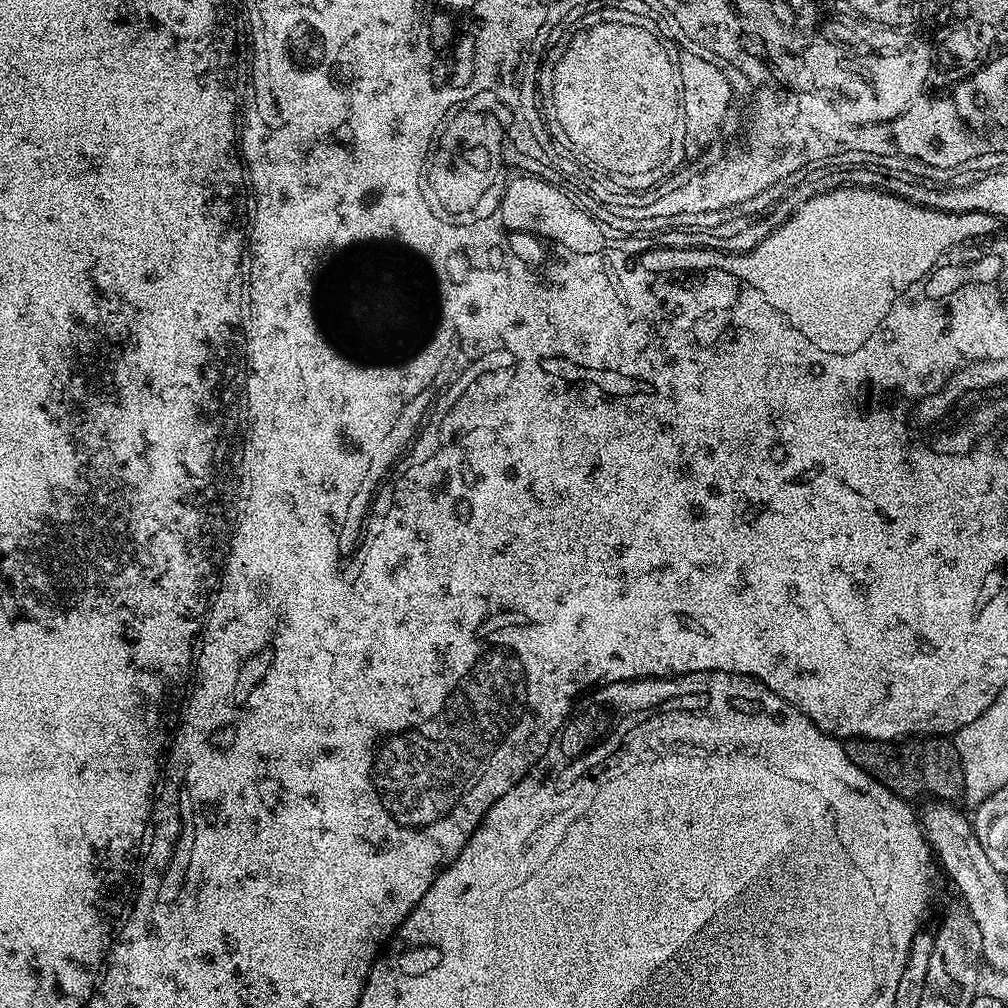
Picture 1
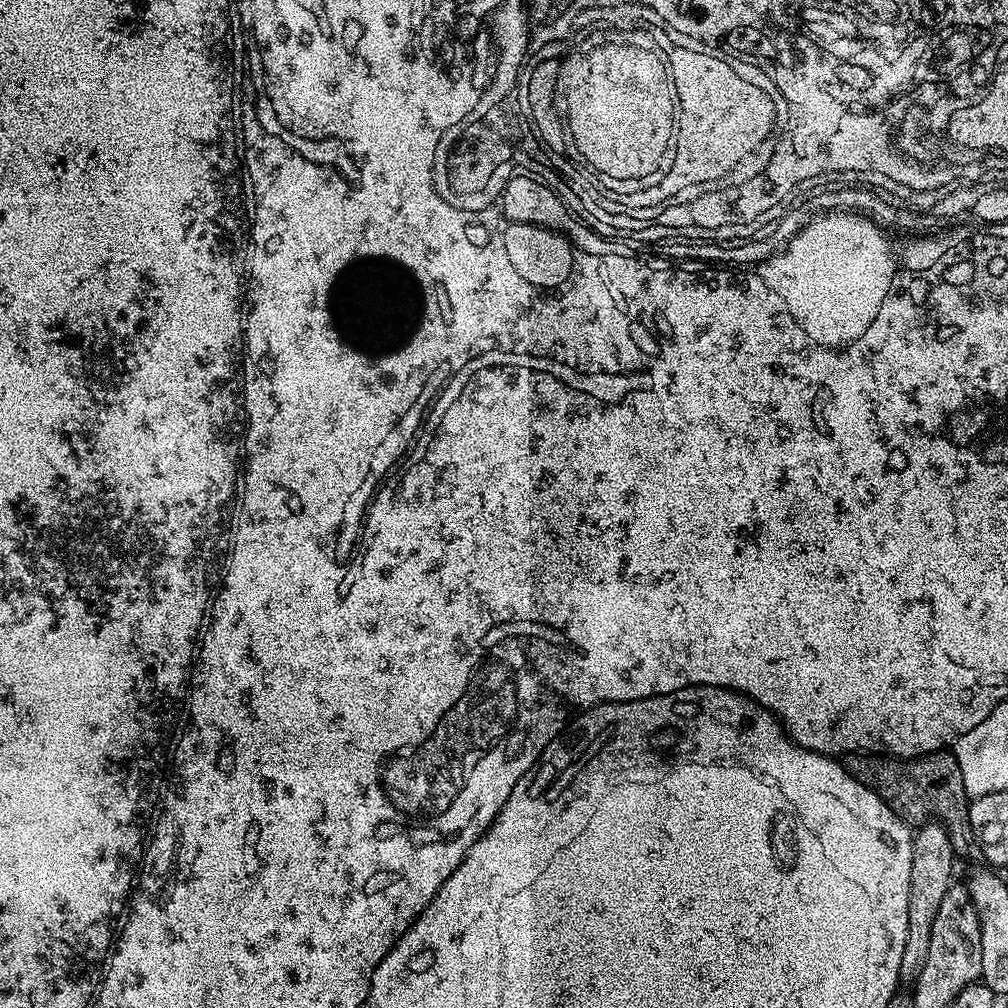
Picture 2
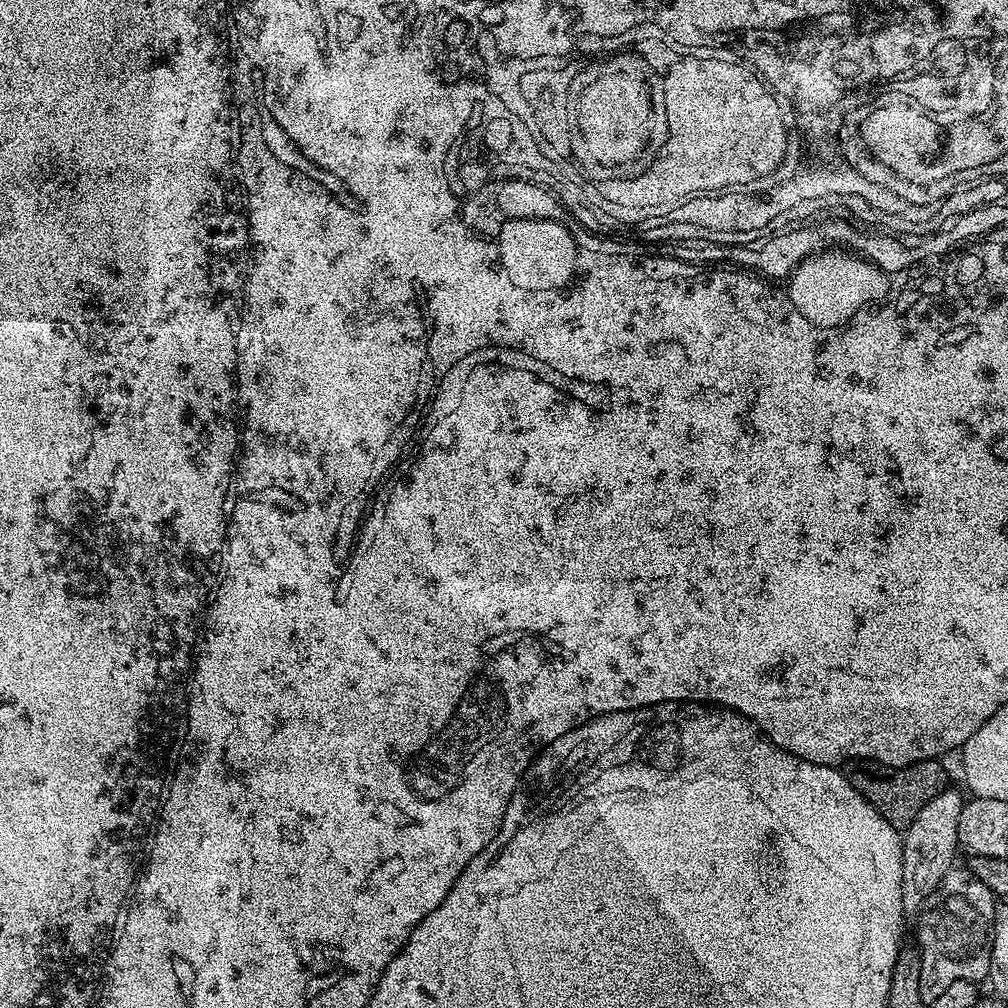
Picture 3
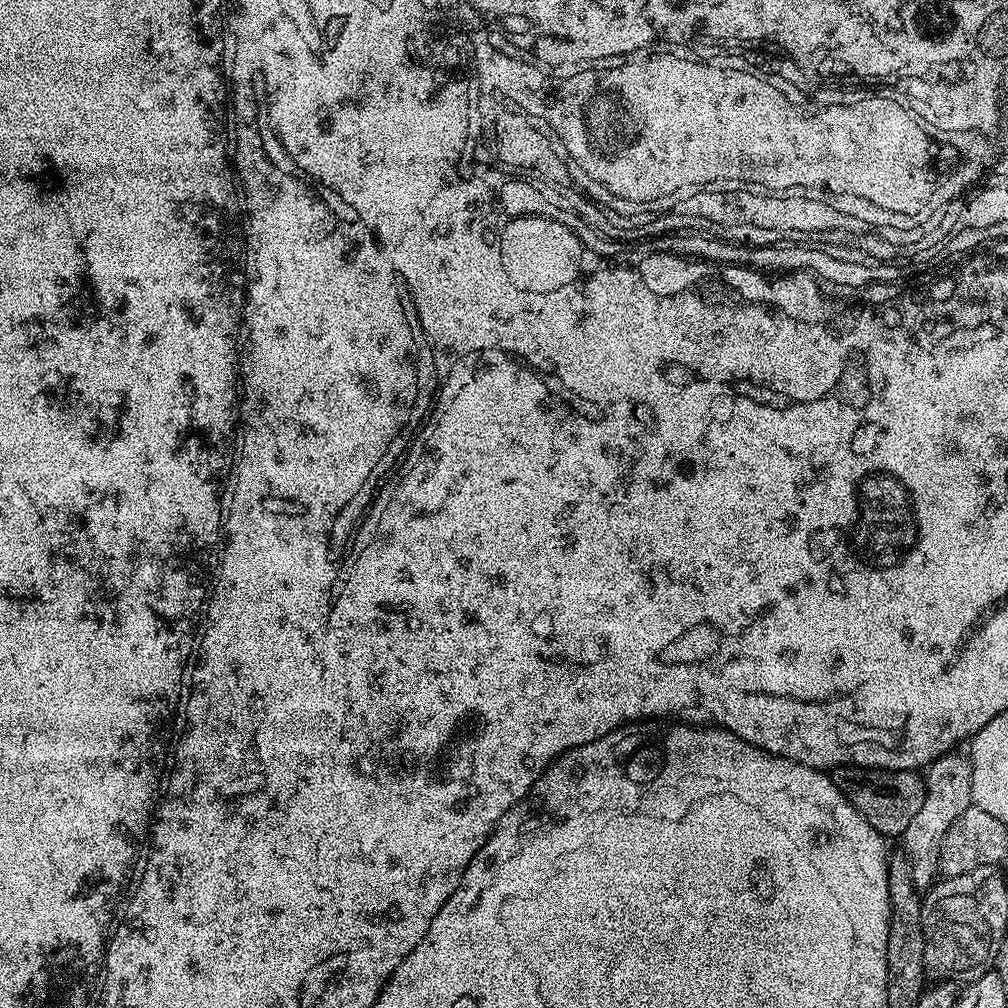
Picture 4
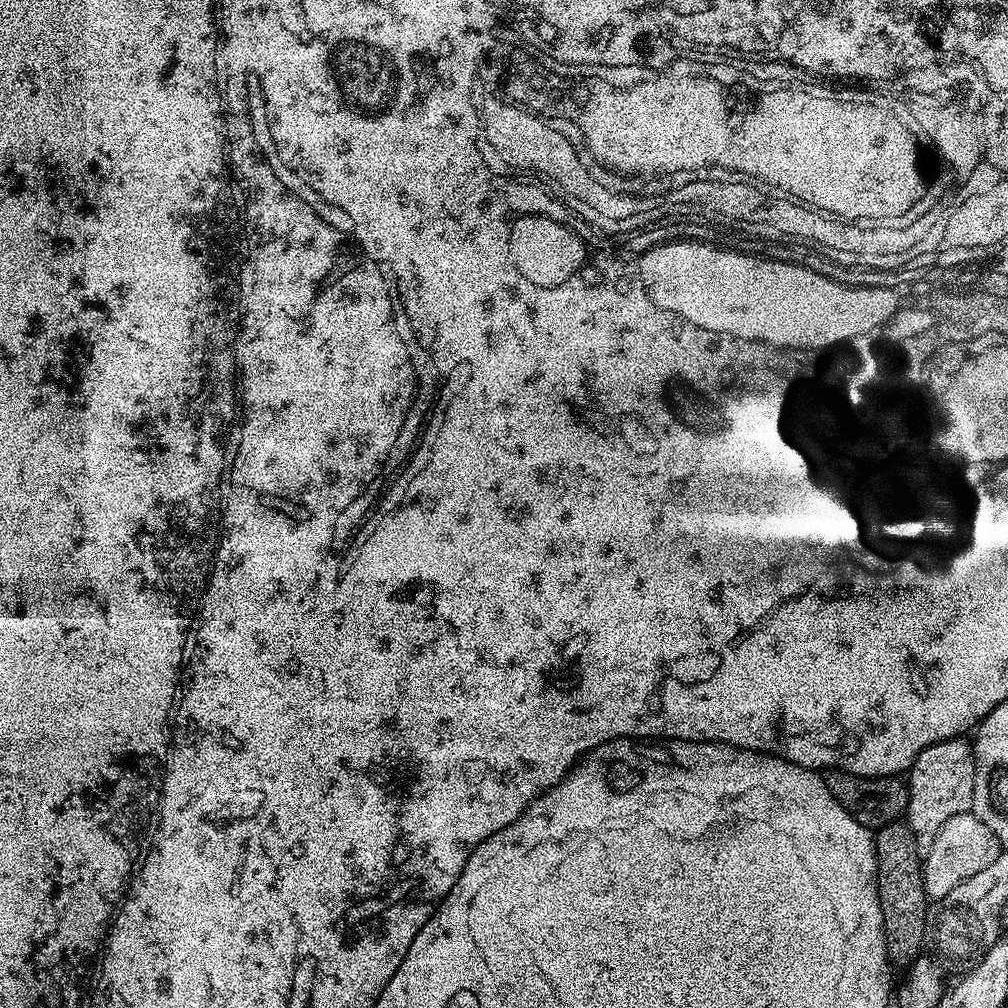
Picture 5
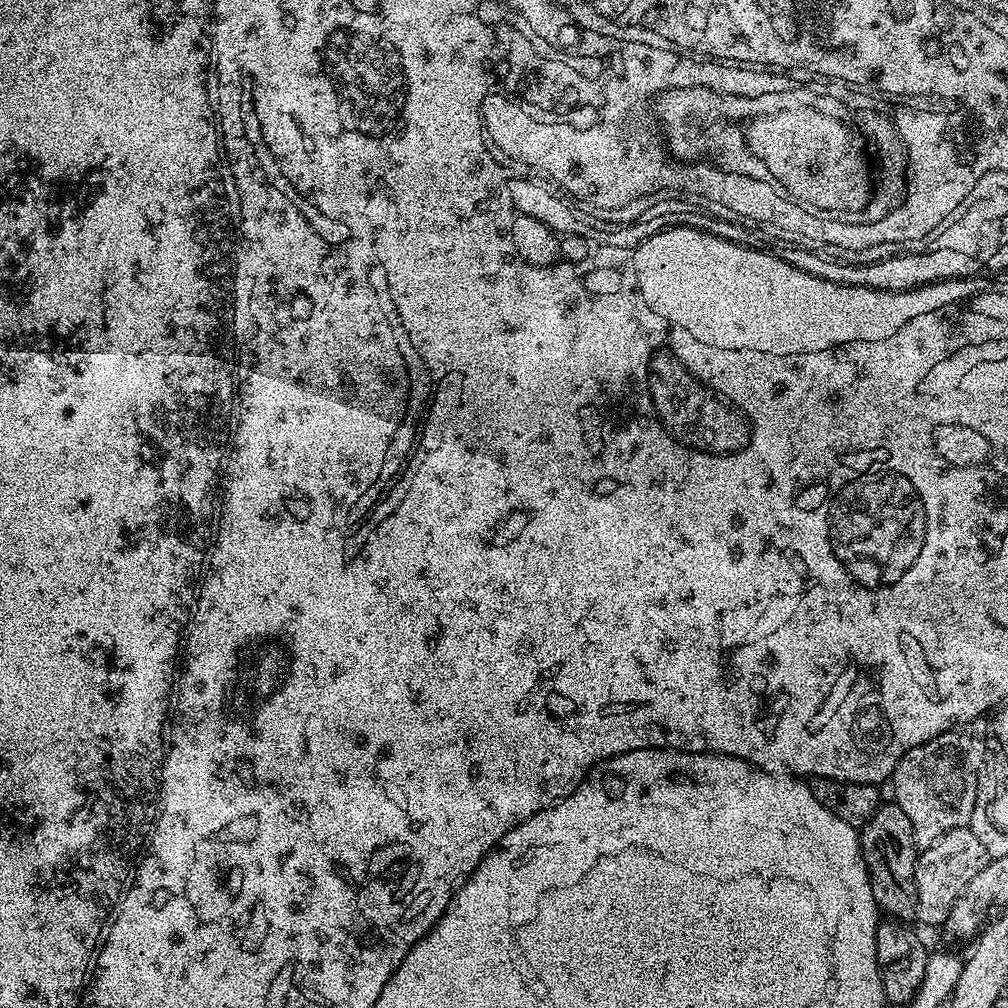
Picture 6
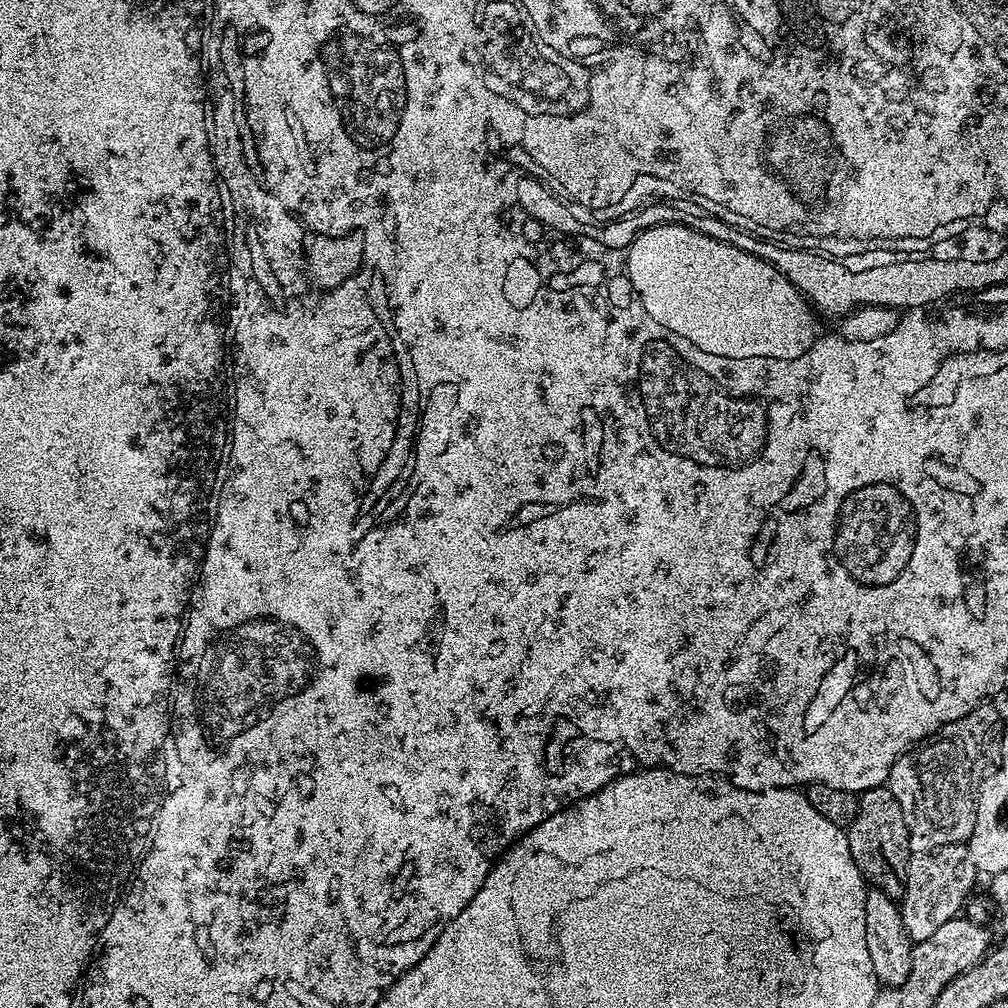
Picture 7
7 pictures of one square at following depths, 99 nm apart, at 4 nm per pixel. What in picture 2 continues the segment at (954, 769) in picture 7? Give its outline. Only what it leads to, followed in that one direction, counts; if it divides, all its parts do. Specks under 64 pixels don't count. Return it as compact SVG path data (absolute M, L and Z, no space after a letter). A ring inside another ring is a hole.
M924 822L915 829L910 840L910 863L908 866L908 909L906 910L906 946L900 951L902 966L900 979L905 985L915 985L920 976L922 966L926 966L926 954L930 954L930 934L934 926L934 914L938 914L938 906L946 890L954 883L952 876L952 840L948 829L939 822Z

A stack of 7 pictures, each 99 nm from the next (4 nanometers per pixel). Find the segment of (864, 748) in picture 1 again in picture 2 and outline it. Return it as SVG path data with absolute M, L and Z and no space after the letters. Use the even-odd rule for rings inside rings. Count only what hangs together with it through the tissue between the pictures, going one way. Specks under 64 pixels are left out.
M941 750L932 752L929 756L913 756L910 760L889 758L883 754L872 755L867 752L850 752L843 757L842 767L851 776L853 781L876 792L879 799L894 810L906 822L939 822L948 829L948 836L952 840L952 850L957 857L977 855L976 835L972 832L970 818L968 817L968 805L970 798L966 794L964 775L960 769L960 763L956 761L951 751Z

